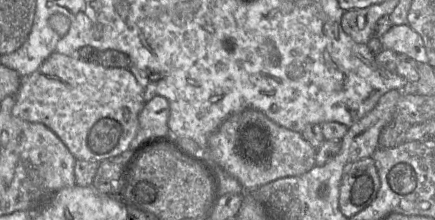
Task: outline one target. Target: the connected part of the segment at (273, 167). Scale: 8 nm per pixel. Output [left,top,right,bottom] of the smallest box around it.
[207,109,317,192]

